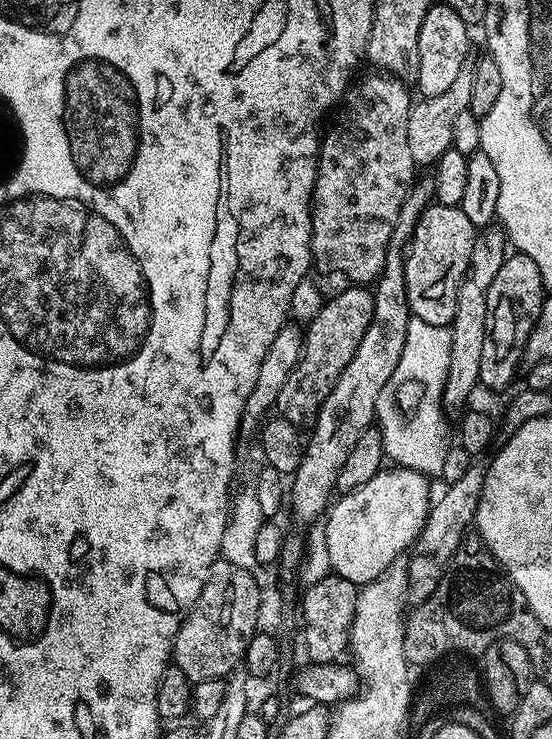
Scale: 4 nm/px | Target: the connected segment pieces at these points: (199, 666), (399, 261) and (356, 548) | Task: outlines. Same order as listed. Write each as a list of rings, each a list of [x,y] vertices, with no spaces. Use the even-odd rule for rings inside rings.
[[[221,558],[210,570],[198,602],[188,611],[172,643],[172,660],[192,685],[224,680],[243,661],[246,646],[259,626],[261,585],[255,579],[253,573]]]
[[[416,191],[409,194],[402,202],[402,210],[398,214],[390,238],[384,271],[374,284],[372,292],[374,314],[370,318],[370,326],[366,334],[362,334],[362,342],[358,342],[358,350],[354,350],[354,358],[350,358],[350,362],[342,370],[334,390],[326,398],[326,402],[322,402],[316,419],[311,425],[312,437],[309,440],[307,437],[304,444],[304,457],[298,470],[291,477],[292,512],[300,520],[318,519],[319,521],[329,507],[338,482],[338,474],[342,474],[346,466],[346,458],[350,458],[350,450],[358,446],[358,438],[362,438],[362,434],[373,427],[377,419],[376,403],[382,400],[386,382],[390,382],[394,374],[394,366],[398,366],[398,358],[402,358],[402,346],[406,346],[408,323],[414,319],[406,294],[404,257],[418,218],[428,209],[429,203],[429,197],[426,198]]]
[[[388,466],[383,470],[376,472],[374,478],[370,478],[370,482],[366,482],[362,486],[358,486],[352,492],[343,493],[327,509],[326,519],[323,521],[322,527],[324,530],[324,536],[326,538],[327,553],[330,554],[330,568],[333,573],[342,578],[346,578],[351,584],[357,586],[363,586],[370,583],[374,578],[378,578],[385,572],[385,570],[394,563],[395,560],[401,559],[411,549],[412,545],[415,544],[417,538],[420,536],[420,531],[424,528],[424,523],[428,517],[428,510],[430,507],[430,496],[428,500],[428,479],[429,477],[425,473],[414,469],[414,468],[402,468],[399,466]]]

